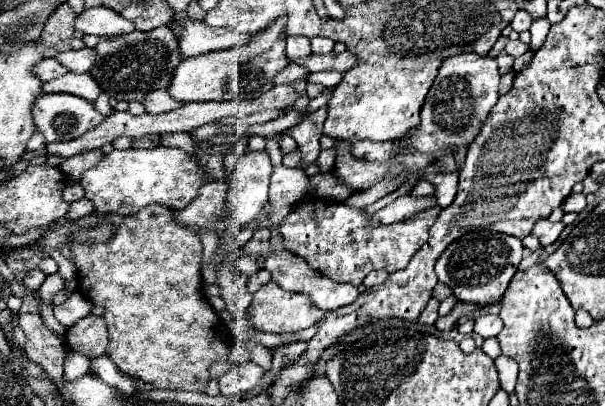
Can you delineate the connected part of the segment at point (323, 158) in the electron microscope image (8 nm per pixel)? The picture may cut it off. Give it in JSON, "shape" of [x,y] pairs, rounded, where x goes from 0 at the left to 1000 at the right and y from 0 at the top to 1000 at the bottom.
{"shape":[[[545,365],[545,369],[532,369],[532,374],[529,374],[529,389],[522,394],[522,404],[539,424],[542,414],[552,409],[552,394],[555,394],[555,374]]]}

